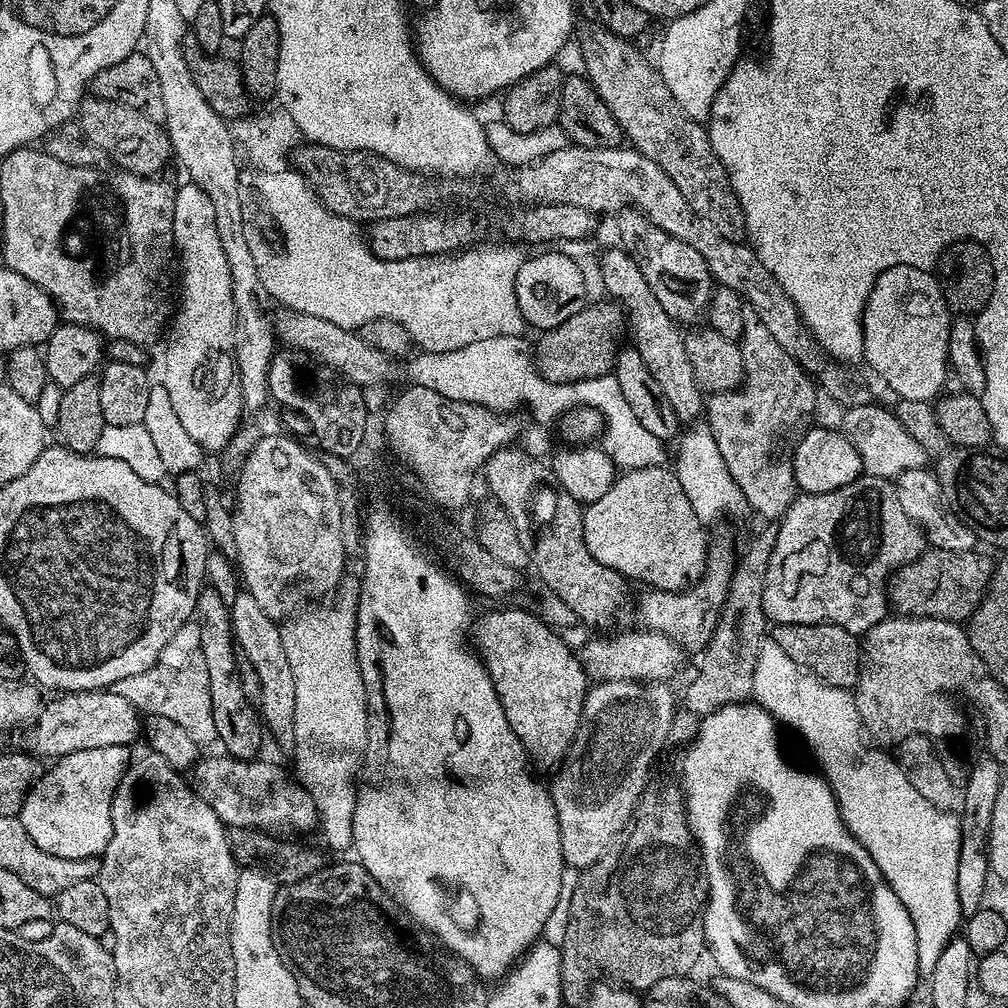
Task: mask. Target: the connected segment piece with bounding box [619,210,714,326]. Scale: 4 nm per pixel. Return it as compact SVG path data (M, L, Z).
M635 210L621 215L619 220L621 240L619 243L624 251L632 254L638 270L642 270L642 278L646 278L662 310L666 310L670 319L680 326L694 323L699 316L701 319L705 315L714 291L712 272L706 266L702 254L698 254L694 246L686 246L686 242L654 226Z

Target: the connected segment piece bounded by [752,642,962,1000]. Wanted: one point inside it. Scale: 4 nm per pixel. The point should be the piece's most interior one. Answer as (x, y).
(916, 846)

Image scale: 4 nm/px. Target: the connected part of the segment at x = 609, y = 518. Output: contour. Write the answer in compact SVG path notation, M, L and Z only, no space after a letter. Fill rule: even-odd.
M660 465L625 471L602 498L583 509L583 514L583 541L591 556L625 579L634 582L640 580L657 591L679 592L699 580L705 571L708 545L703 521L700 521L687 501L675 471L669 467Z

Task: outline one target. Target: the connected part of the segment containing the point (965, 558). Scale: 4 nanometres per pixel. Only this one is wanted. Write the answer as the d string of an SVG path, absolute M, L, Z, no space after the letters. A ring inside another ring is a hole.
M932 548L924 551L914 562L903 564L888 577L886 585L886 599L893 609L896 608L901 617L905 616L929 616L939 620L967 621L972 611L979 606L985 591L992 578L993 561L988 561L980 553L980 550L971 552L951 552L941 548Z

